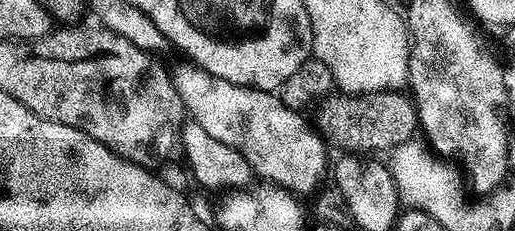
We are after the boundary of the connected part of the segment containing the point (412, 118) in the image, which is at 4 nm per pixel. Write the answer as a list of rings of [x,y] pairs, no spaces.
[[[400,89],[366,91],[363,93],[333,93],[319,106],[318,131],[329,144],[337,143],[348,153],[391,152],[393,147],[409,142],[417,134],[416,104],[411,94]]]

